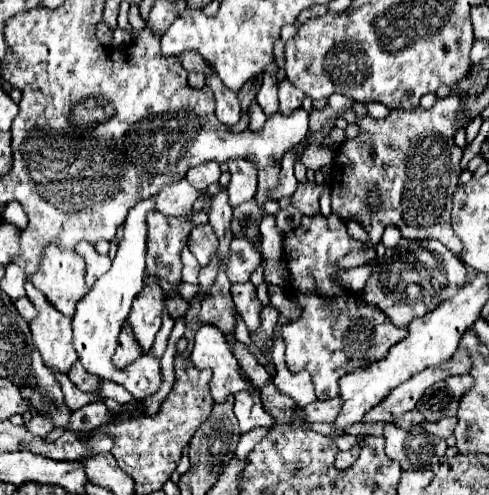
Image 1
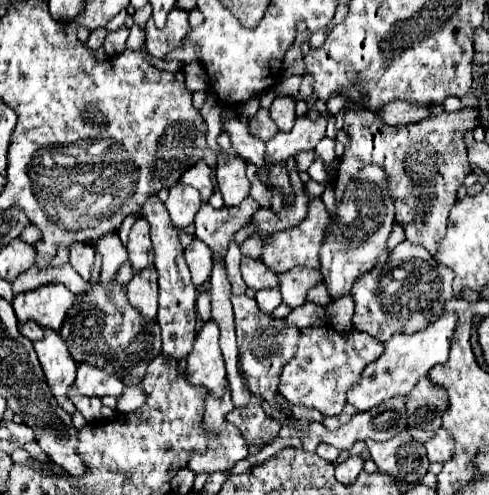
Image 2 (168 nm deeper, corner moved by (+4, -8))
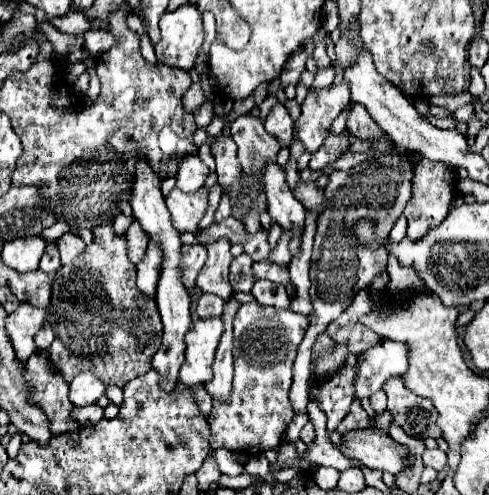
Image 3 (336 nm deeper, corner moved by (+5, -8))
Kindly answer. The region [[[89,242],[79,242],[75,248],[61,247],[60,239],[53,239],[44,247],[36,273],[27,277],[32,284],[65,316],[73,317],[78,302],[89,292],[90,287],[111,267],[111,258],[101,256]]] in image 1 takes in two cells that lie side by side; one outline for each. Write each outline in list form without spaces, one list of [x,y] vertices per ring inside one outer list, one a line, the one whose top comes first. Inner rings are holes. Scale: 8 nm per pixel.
[[[53,239],[42,251],[38,270],[32,276],[27,277],[27,280],[44,293],[53,307],[65,316],[73,317],[78,302],[90,289],[86,284],[85,274],[85,260],[81,253],[76,253],[75,248],[61,247],[61,240]]]
[[[79,242],[75,246],[76,253],[81,253],[85,260],[85,281],[88,287],[94,286],[95,282],[103,275],[108,273],[111,267],[111,258],[101,256],[94,249],[94,245],[89,242]]]

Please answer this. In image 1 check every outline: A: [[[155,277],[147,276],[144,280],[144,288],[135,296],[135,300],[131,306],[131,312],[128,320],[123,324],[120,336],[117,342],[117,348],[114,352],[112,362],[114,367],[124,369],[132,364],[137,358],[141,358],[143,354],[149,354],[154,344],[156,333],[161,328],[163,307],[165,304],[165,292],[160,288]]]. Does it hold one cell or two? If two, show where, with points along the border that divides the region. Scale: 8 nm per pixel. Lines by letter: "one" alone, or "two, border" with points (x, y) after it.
A: two, border (127, 320), (131, 327), (132, 335), (143, 353)

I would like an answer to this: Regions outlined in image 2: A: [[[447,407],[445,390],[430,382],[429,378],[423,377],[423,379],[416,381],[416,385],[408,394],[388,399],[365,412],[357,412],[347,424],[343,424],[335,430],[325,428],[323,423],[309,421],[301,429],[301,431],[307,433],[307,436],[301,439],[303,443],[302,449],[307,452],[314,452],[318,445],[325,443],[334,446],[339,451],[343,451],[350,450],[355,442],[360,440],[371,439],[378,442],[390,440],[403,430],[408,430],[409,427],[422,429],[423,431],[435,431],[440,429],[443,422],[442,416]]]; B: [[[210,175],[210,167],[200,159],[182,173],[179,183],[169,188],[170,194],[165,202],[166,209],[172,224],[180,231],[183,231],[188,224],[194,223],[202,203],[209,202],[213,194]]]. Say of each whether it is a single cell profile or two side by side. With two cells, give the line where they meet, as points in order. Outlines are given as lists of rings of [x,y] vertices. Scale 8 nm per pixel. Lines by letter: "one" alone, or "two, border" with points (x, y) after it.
A: two, border (404, 396), (405, 418), (408, 427)
B: two, border (178, 183), (191, 185), (199, 193), (203, 201)

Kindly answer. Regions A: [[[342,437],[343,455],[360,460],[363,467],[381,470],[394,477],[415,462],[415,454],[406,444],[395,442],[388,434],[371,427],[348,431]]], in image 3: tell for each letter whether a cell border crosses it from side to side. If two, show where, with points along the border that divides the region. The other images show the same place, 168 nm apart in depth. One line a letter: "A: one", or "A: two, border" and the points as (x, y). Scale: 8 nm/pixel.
A: one

